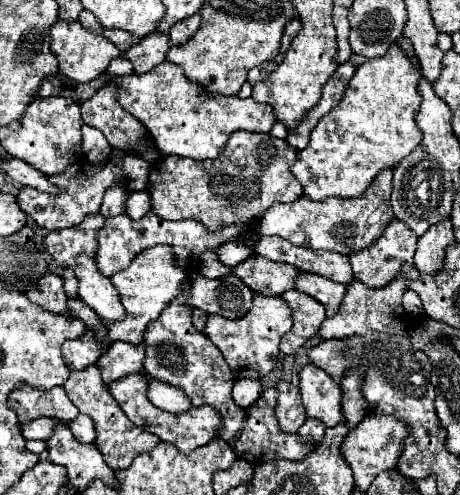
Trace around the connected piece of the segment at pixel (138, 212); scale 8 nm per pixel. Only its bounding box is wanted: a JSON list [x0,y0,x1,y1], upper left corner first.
[126,191,150,219]

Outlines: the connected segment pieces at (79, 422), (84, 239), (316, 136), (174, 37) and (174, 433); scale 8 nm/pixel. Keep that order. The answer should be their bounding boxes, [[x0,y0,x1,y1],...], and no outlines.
[[68,415,96,443],[44,215,124,321],[292,43,422,201],[170,13,200,45],[110,373,222,453]]

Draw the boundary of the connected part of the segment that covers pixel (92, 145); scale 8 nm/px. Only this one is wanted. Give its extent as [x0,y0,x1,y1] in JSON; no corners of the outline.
[82,125,112,163]

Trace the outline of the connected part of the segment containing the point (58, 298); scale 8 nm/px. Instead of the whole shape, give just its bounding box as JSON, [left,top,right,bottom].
[26,273,68,315]

